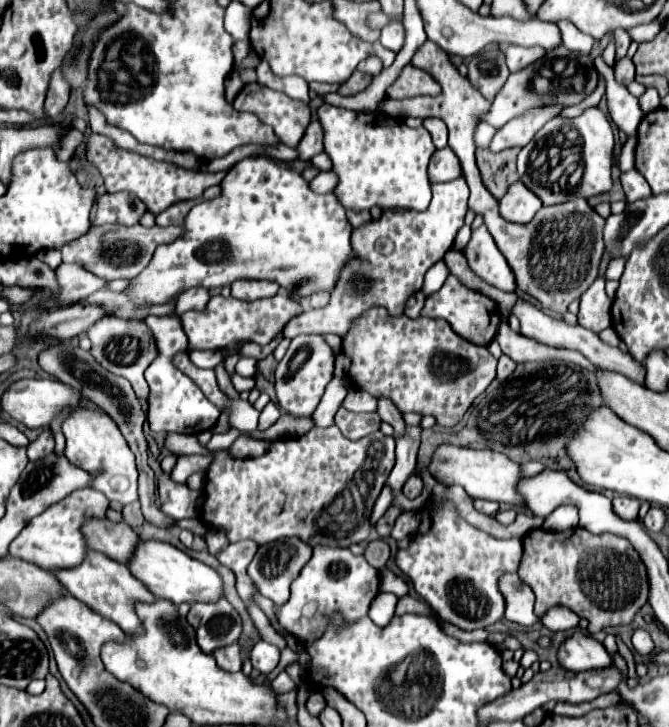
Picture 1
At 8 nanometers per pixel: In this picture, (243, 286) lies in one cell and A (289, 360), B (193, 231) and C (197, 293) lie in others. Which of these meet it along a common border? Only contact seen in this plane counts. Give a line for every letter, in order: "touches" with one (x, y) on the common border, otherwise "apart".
A: apart
B: touches (257, 279)
C: apart

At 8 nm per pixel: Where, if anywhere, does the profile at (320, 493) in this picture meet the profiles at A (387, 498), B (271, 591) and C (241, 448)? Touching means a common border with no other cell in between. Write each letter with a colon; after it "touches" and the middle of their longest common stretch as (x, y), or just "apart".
A: touches (371, 513)
B: touches (289, 537)
C: touches (250, 456)

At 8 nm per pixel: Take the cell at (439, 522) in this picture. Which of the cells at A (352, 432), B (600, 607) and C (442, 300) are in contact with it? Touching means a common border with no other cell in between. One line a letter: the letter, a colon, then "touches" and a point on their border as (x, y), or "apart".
A: apart
B: touches (522, 555)
C: apart

